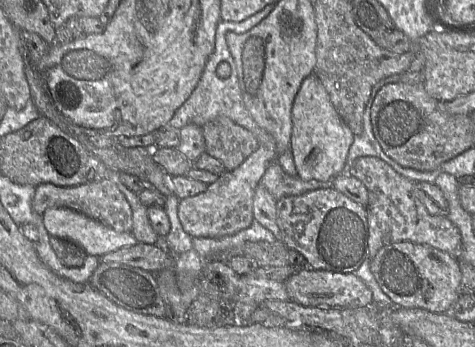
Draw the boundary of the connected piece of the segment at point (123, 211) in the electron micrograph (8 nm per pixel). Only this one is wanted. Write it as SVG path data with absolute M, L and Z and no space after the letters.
M103 179L77 186L57 186L51 183L40 184L36 186L32 208L36 213L43 215L48 207L70 208L99 221L117 232L132 232L132 208L117 184L110 179Z

